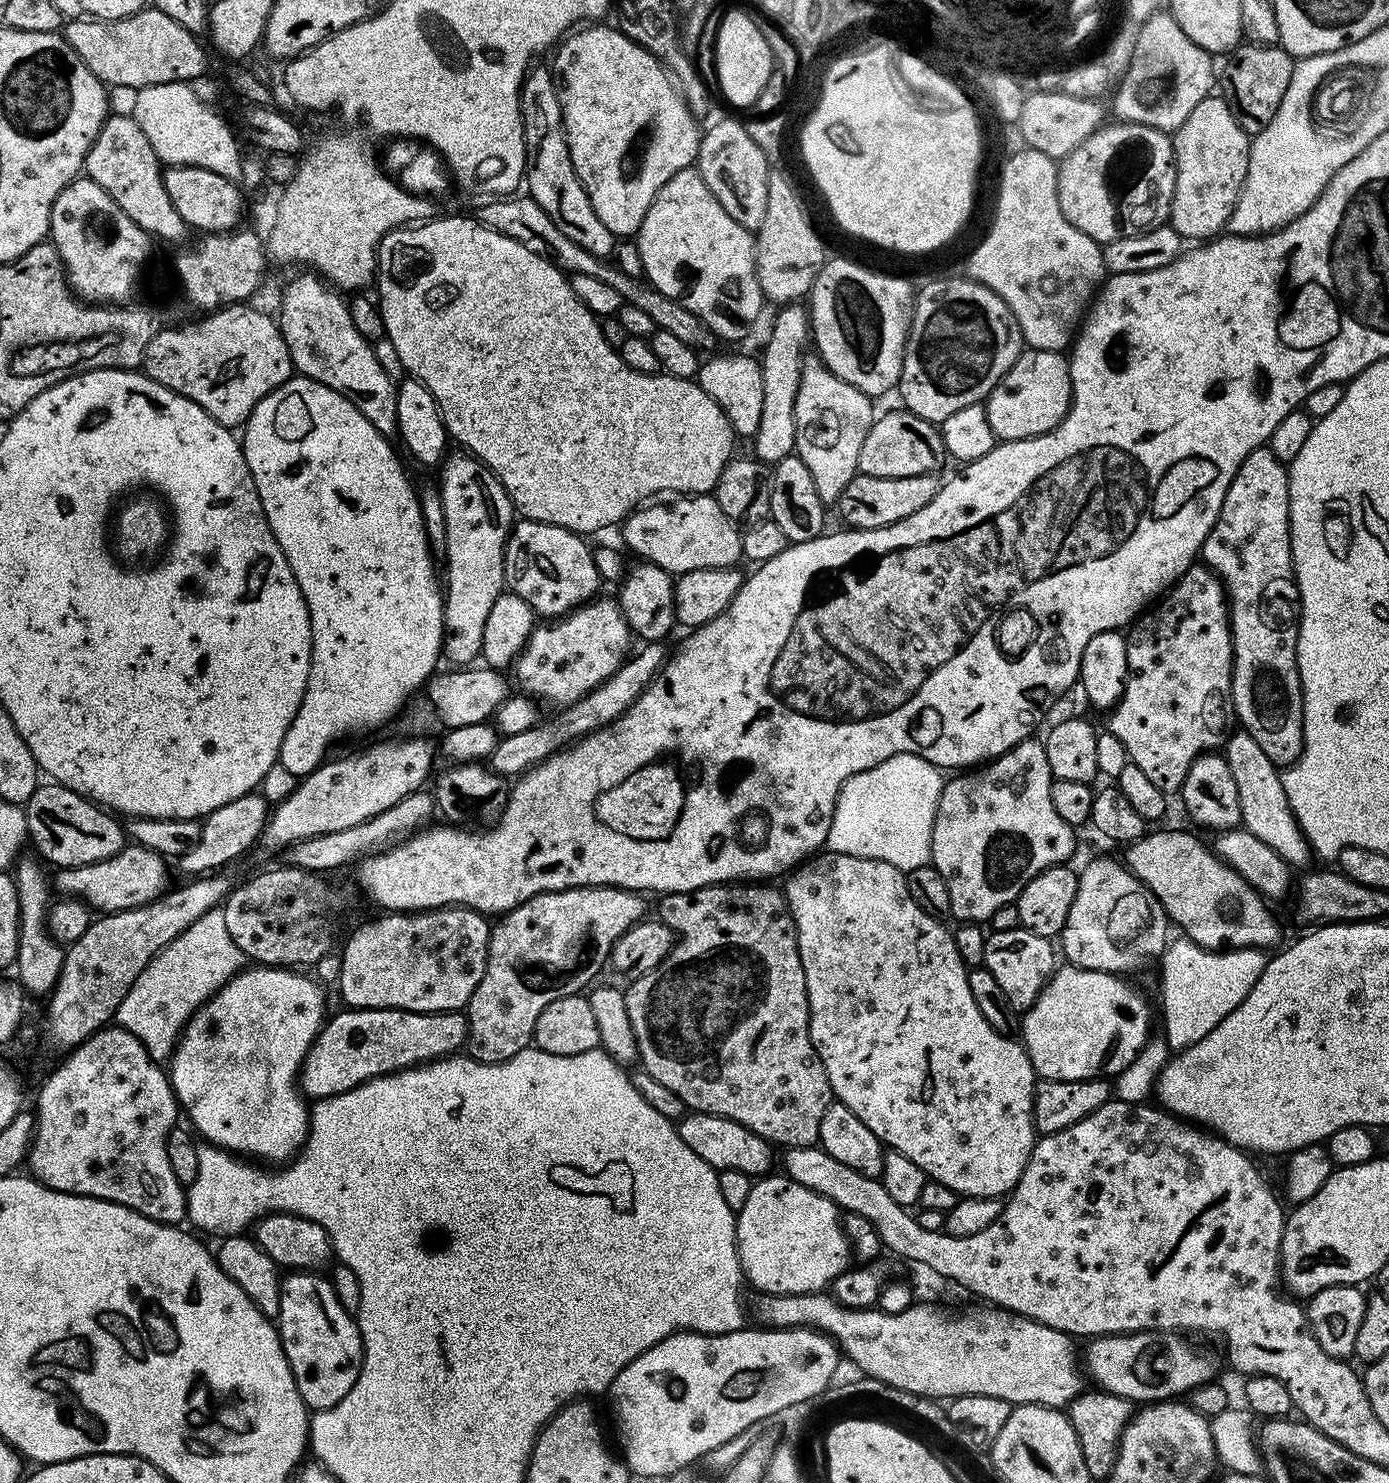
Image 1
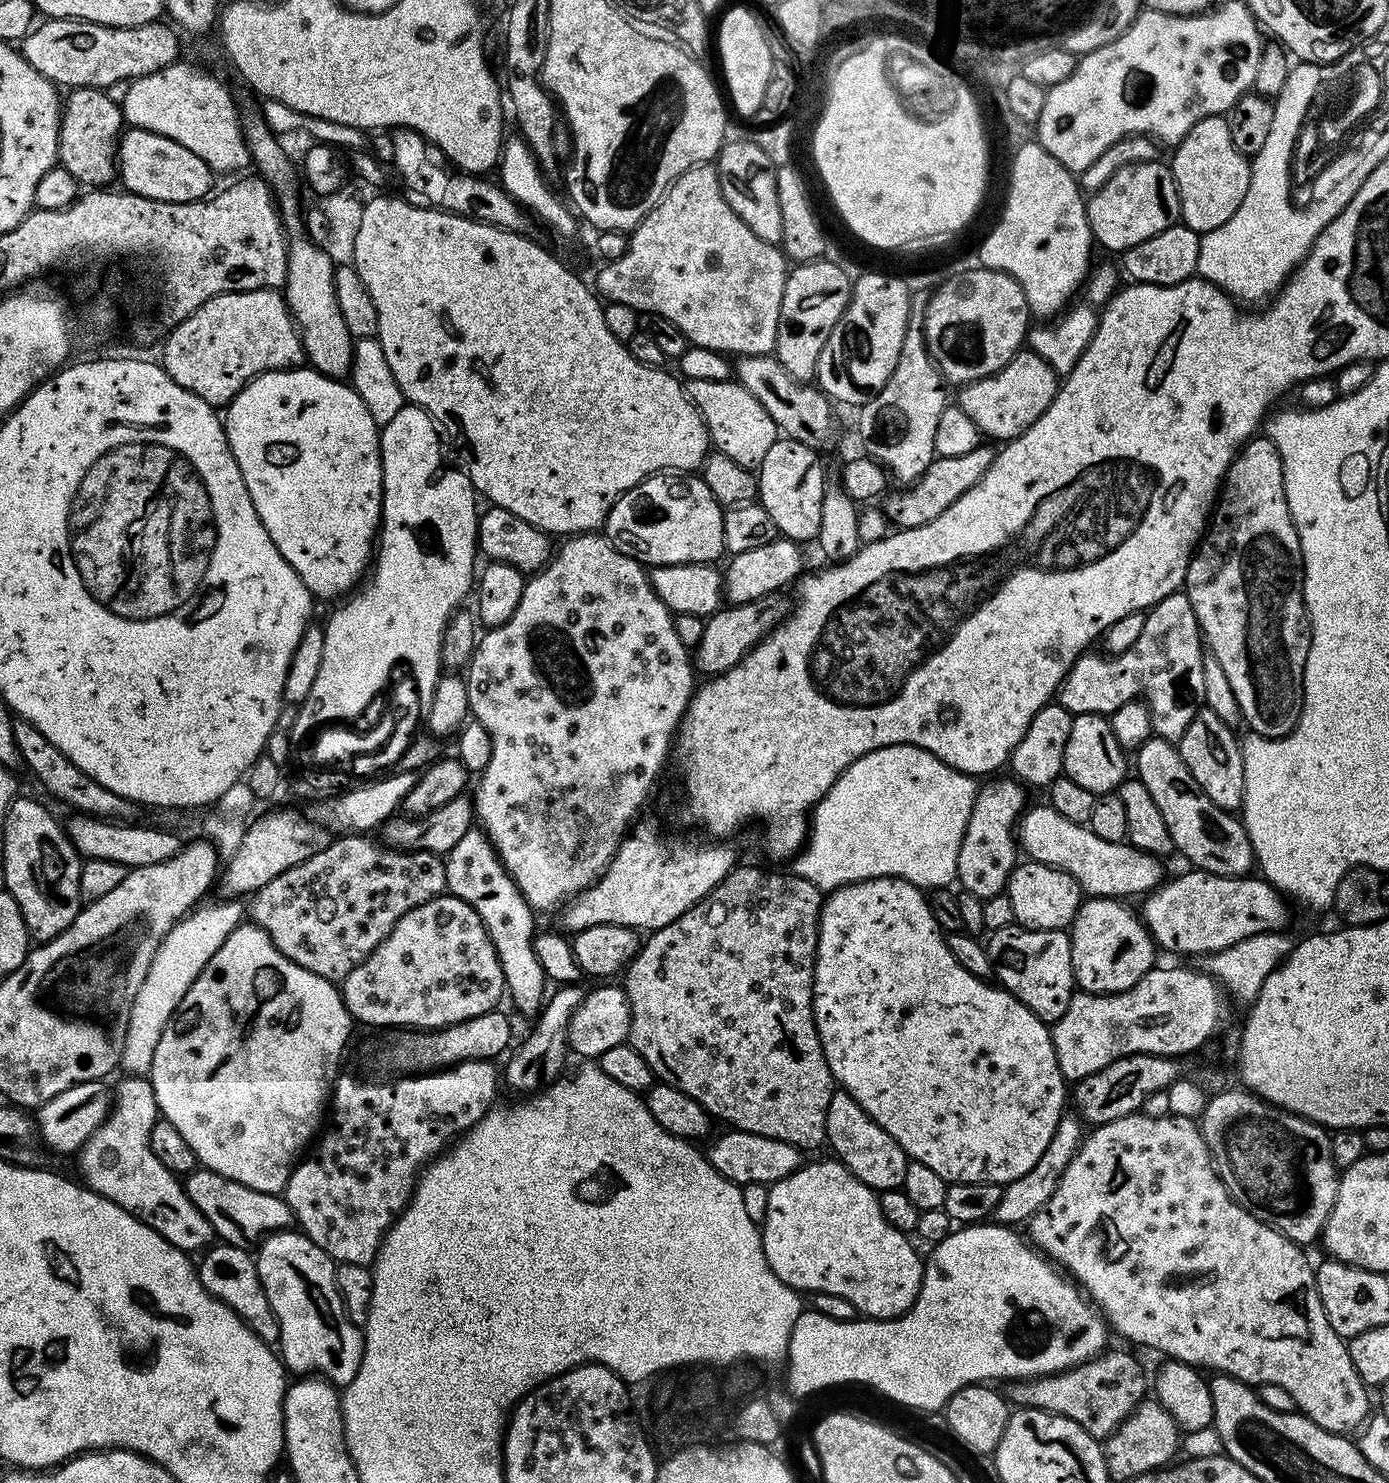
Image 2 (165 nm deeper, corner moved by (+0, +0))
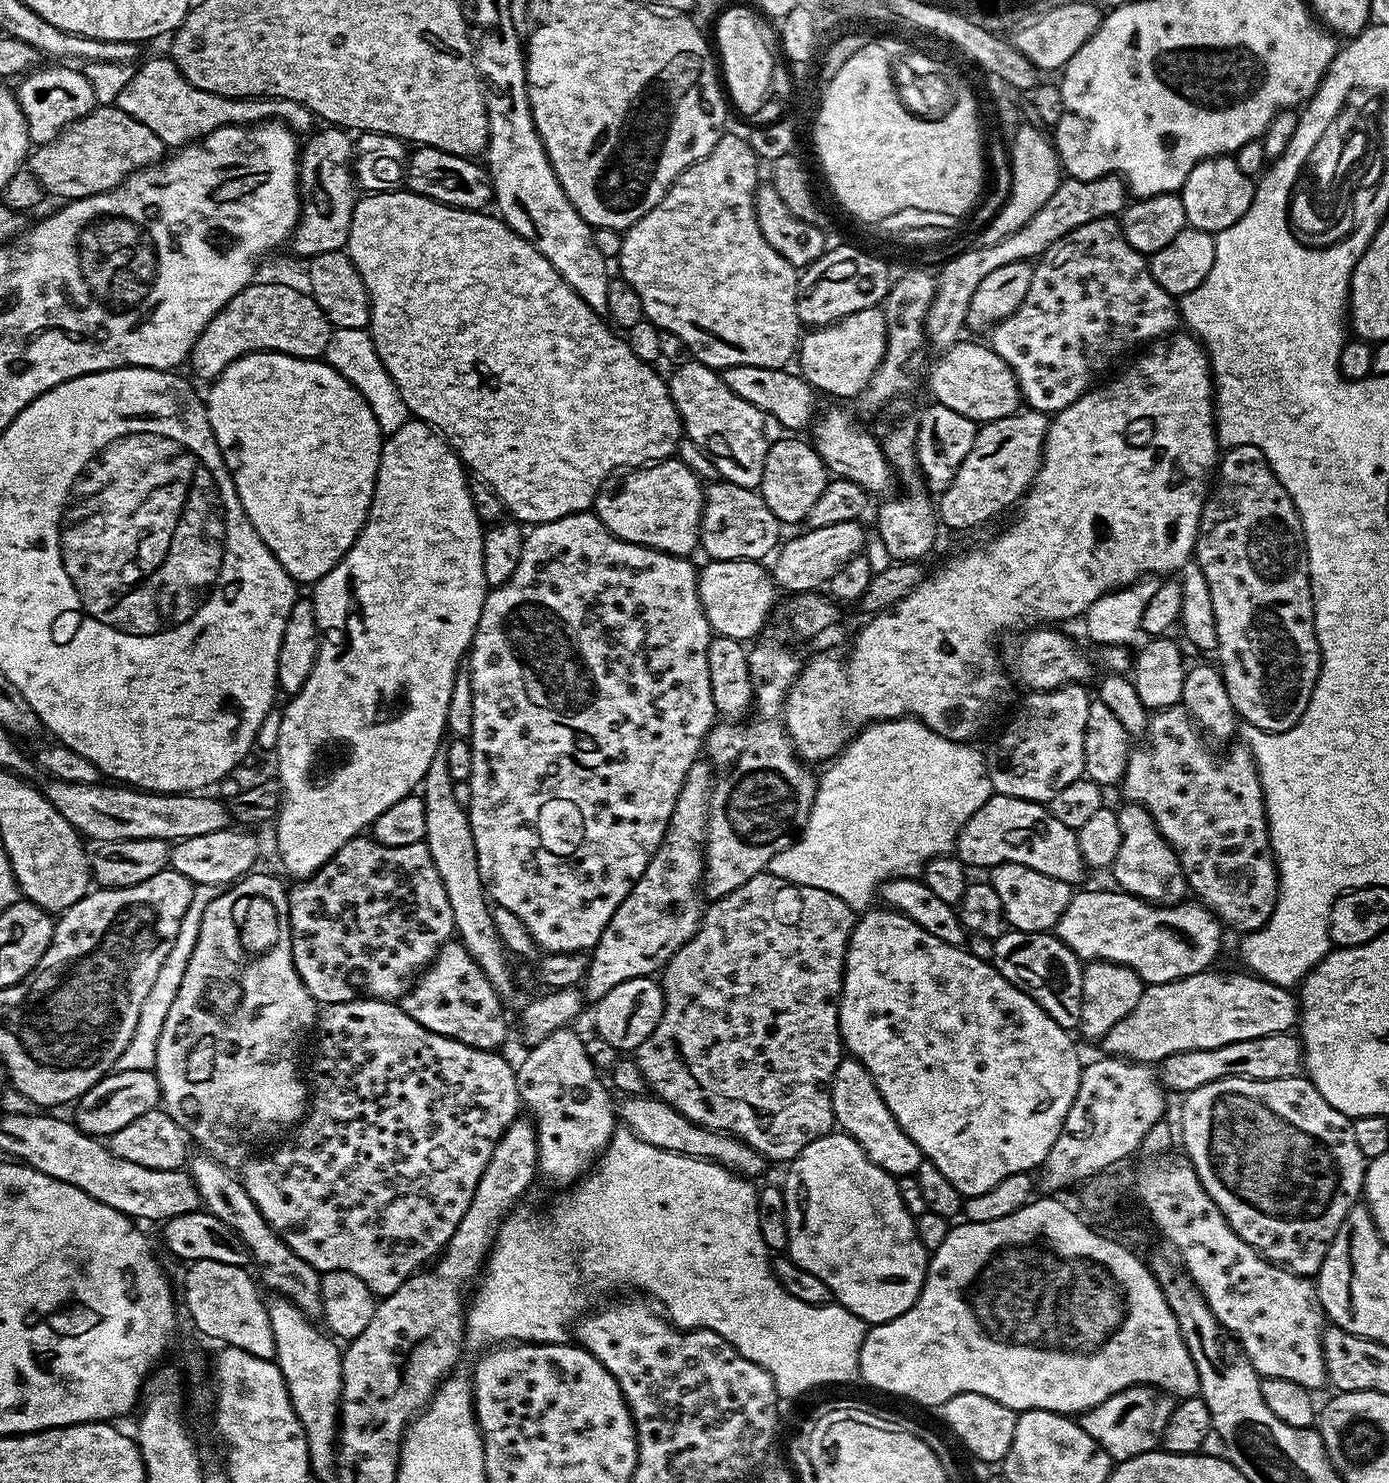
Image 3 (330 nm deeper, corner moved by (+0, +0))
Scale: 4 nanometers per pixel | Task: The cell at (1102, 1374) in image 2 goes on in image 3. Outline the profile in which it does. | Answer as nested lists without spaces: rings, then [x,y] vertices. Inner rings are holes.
[[[1136,1384],[1106,1398],[1106,1402],[1094,1406],[1089,1412],[1079,1413],[1078,1423],[1086,1434],[1090,1434],[1090,1438],[1094,1438],[1094,1442],[1098,1442],[1098,1446],[1106,1450],[1111,1460],[1119,1462],[1157,1451],[1161,1447],[1173,1407],[1174,1400],[1169,1393],[1151,1384]]]

